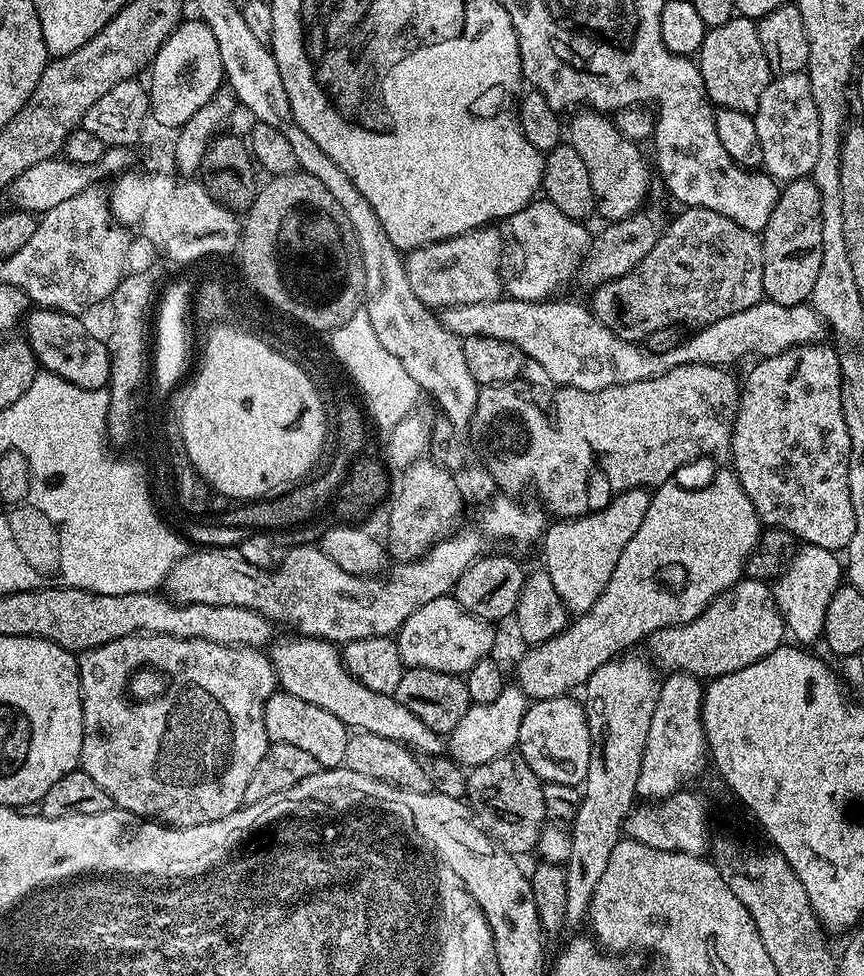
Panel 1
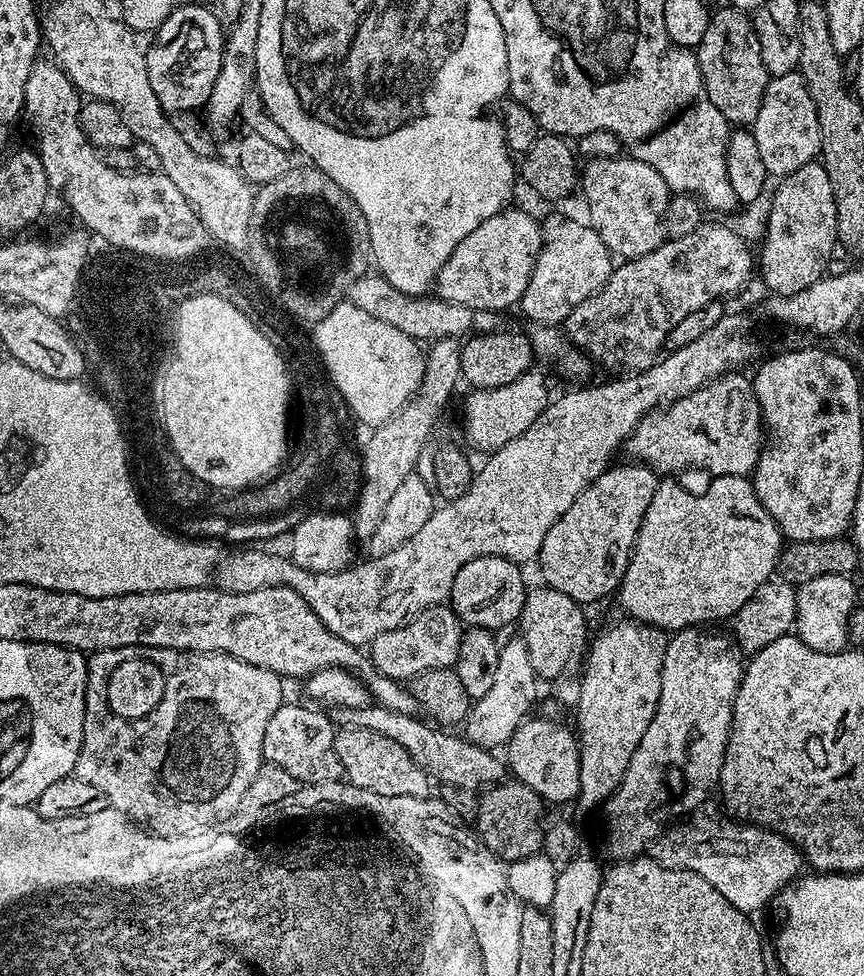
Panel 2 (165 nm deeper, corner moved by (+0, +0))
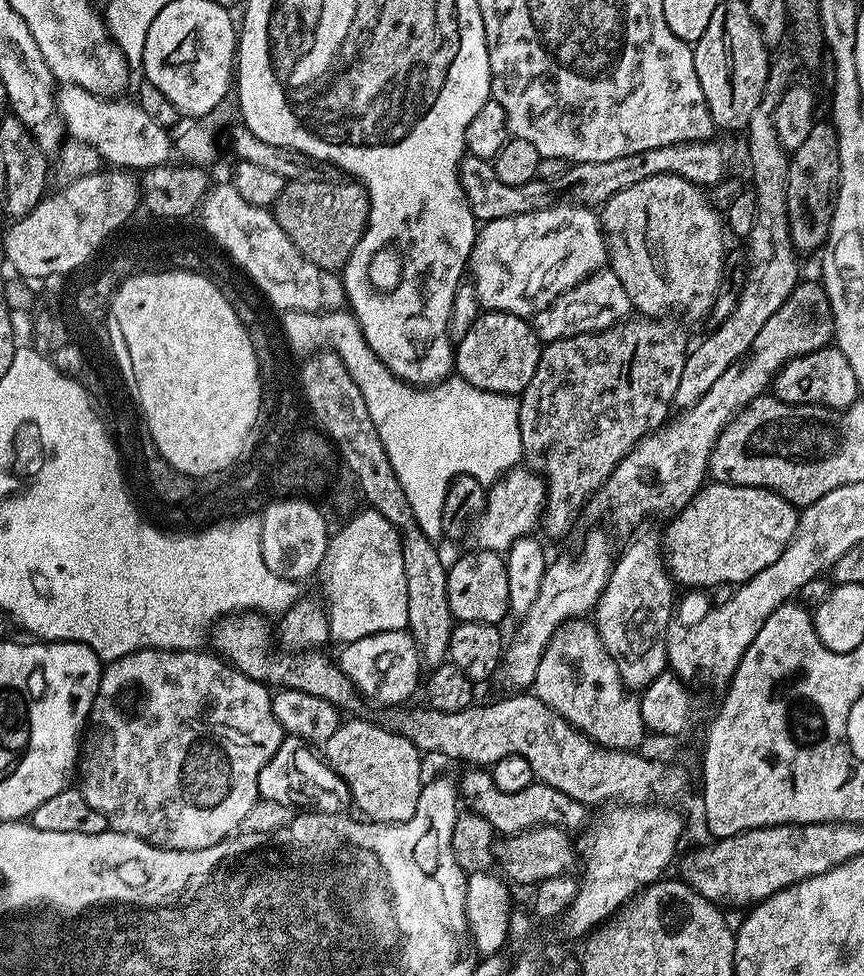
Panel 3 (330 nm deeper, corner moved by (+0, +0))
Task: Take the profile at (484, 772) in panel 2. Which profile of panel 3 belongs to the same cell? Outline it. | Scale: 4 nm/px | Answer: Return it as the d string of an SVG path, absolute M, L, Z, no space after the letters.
M480 766L469 767L467 771L468 773L458 780L459 799L468 803L465 804L467 811L482 814L482 818L490 822L493 833L513 836L516 832L524 832L528 828L539 828L541 824L549 824L563 828L569 834L576 834L576 831L579 833L589 823L589 805L570 798L570 794L562 794L562 790L554 786L530 782L517 792L503 792L498 790L491 771Z

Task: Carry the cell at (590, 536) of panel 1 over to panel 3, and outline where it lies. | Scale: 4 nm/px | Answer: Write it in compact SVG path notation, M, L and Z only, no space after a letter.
M819 282L797 284L796 289L790 294L790 298L786 298L786 302L782 302L782 306L778 306L778 311L770 314L766 326L762 326L762 330L758 330L758 338L754 338L752 349L735 364L730 365L726 374L722 374L722 378L718 378L718 382L714 382L714 386L710 386L710 390L706 390L706 394L695 406L683 409L677 420L669 419L663 428L657 428L656 431L639 440L626 454L626 458L622 458L622 462L618 462L618 466L610 474L608 481L592 495L592 499L586 505L587 511L592 511L596 516L617 516L620 519L621 530L631 533L643 525L640 523L651 512L664 512L667 508L672 508L671 510L685 508L706 483L706 477L709 475L710 454L725 426L755 396L765 395L769 391L777 372L784 365L794 358L805 356L819 348L829 347L833 343L835 335L834 314L830 310L830 302L824 293L824 285Z

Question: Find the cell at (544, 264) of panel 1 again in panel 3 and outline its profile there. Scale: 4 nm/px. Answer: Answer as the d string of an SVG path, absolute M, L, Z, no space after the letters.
M601 270L578 282L578 286L566 290L546 310L531 317L530 323L538 339L549 344L562 338L580 336L584 332L601 332L604 328L613 328L621 320L629 319L633 312L630 294L626 294L626 286L618 282L618 274Z

